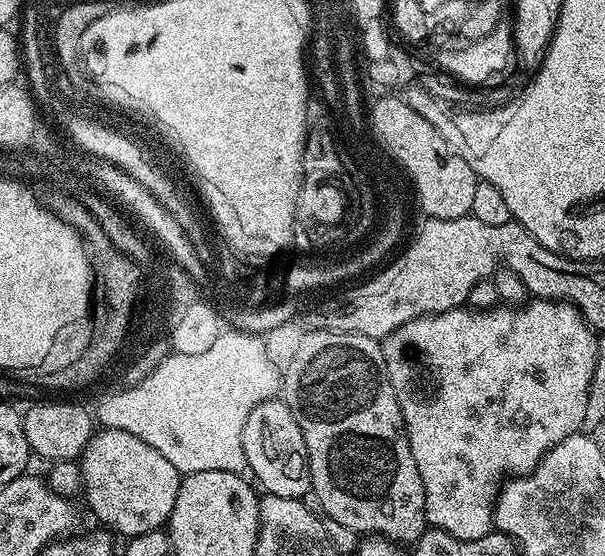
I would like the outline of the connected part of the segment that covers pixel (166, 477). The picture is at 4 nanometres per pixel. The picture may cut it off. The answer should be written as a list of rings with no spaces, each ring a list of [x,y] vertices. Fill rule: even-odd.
[[[106,427],[90,439],[79,462],[83,473],[83,500],[102,528],[118,536],[132,537],[160,531],[168,524],[183,475],[159,449],[151,449],[147,441],[123,433],[123,429]]]

